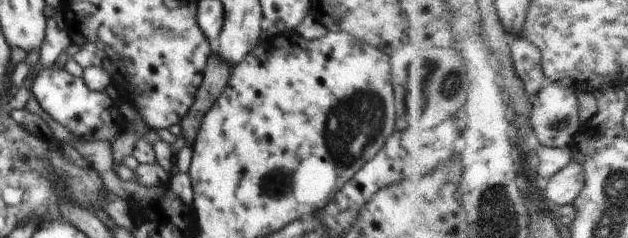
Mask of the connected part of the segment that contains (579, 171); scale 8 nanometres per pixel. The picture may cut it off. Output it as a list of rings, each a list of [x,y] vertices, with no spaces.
[[[572,161],[564,170],[545,182],[545,193],[556,205],[573,205],[581,196],[587,183],[585,166]]]

